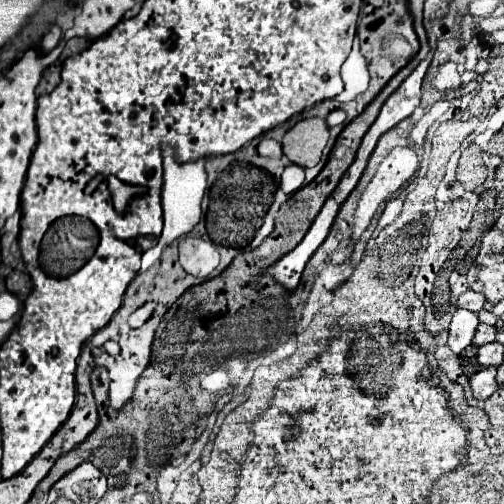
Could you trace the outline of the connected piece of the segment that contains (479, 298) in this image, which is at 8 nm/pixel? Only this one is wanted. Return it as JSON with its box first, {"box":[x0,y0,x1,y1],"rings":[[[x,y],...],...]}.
{"box":[457,290,485,312],"rings":[[[467,290],[465,294],[461,294],[461,296],[459,296],[457,304],[459,304],[461,308],[467,308],[467,310],[471,310],[471,312],[479,312],[479,310],[483,310],[485,296],[483,296],[483,294],[479,294],[479,292]]]}

